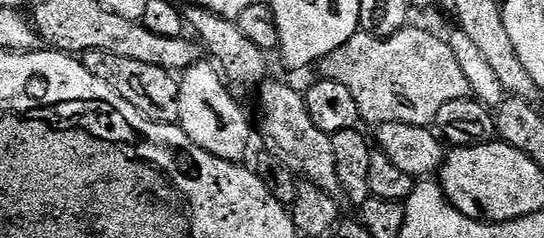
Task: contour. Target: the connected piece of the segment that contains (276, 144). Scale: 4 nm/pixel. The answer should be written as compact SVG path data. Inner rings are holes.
M269 78L260 87L260 131L269 152L280 156L291 165L307 182L317 183L328 195L341 194L338 169L334 165L334 145L331 134L323 132L314 125L308 112L305 96L288 83L279 83ZM304 174L304 175L303 175Z

